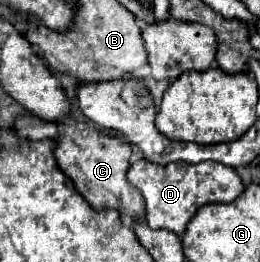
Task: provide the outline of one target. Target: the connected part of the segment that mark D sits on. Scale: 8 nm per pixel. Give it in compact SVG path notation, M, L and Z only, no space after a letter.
M140 159L130 165L128 169L128 181L140 189L144 201L146 201L146 221L152 229L168 229L176 235L182 235L186 229L186 223L192 219L198 207L206 203L228 203L234 201L242 191L242 179L238 173L222 163L204 161L198 165L190 163L168 163L168 165L156 165L146 159Z

